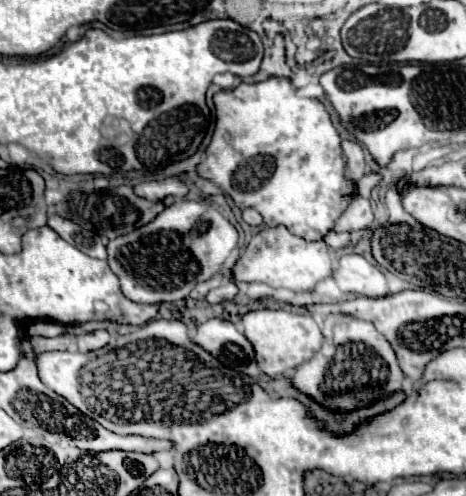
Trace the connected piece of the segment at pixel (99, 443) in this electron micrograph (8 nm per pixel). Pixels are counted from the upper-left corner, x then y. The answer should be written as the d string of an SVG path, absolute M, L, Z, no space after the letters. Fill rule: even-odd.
M82 416L82 428L76 432L80 438L74 440L74 446L90 452L104 452L104 450L134 450L134 452L156 452L156 450L172 450L172 444L166 440L152 440L142 436L118 436L98 422Z

